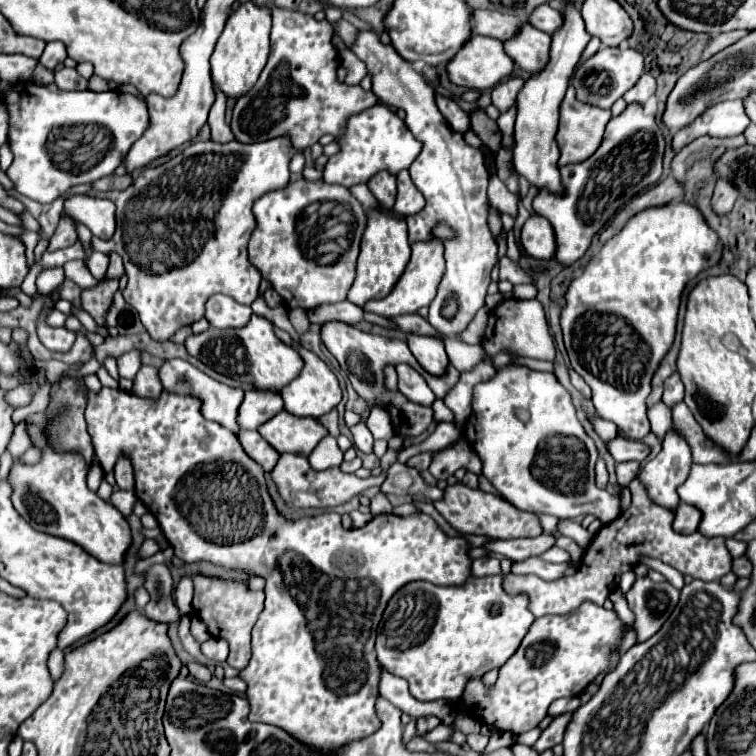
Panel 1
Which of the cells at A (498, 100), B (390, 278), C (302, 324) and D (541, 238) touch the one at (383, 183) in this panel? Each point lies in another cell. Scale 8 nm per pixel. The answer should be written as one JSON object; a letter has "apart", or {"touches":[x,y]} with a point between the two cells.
{"A":"apart","B":{"touches":[383,207]},"C":"apart","D":"apart"}

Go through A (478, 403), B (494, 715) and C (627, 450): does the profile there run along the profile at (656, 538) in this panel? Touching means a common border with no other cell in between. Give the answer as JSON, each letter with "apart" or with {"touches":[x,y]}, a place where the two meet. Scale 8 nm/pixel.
{"A":{"touches":[611,521]},"B":{"touches":[572,612]},"C":"apart"}

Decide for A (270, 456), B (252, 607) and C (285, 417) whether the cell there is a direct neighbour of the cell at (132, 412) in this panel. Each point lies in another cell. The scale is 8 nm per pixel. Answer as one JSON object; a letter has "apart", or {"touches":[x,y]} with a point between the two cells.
{"A":{"touches":[247,455]},"B":{"touches":[252,630]},"C":"apart"}

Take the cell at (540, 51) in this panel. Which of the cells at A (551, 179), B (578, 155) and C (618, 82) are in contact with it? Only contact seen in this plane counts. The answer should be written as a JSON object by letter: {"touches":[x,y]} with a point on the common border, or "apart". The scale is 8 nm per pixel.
{"A":{"touches":[548,57]},"B":"apart","C":"apart"}

